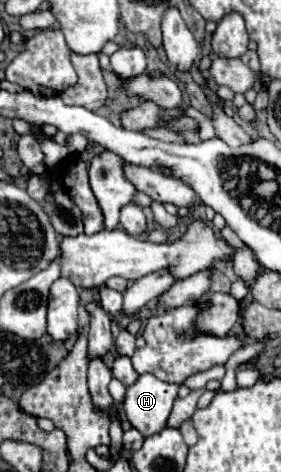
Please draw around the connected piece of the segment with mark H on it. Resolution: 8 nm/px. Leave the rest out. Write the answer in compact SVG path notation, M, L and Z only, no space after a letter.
M142 374L126 388L126 400L122 406L130 424L142 436L152 436L166 426L176 394L178 384L162 382L154 374Z

